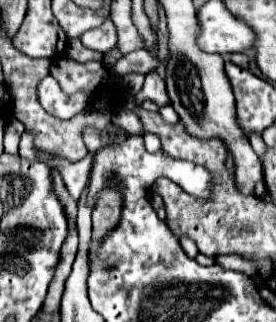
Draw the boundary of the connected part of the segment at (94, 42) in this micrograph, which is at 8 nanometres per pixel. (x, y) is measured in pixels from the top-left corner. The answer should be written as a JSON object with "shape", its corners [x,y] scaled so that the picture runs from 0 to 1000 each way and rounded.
{"shape":[[[380,62],[380,75],[366,75],[366,87],[337,87],[337,93],[301,99],[293,130],[308,149],[380,168],[424,137],[424,87],[402,62]]]}

